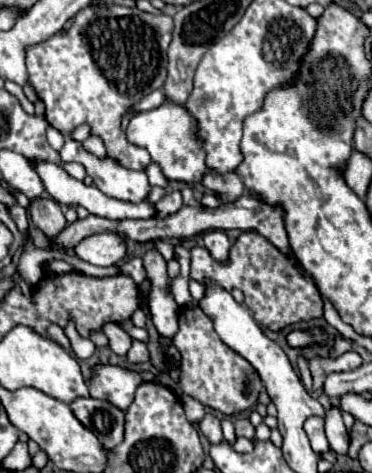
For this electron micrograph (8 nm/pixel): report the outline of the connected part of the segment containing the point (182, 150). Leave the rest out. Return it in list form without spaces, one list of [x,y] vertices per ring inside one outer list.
[[[166,101],[158,109],[138,113],[130,121],[130,125],[126,129],[126,137],[130,143],[144,147],[150,153],[152,161],[162,169],[164,177],[170,181],[200,183],[202,175],[208,173],[208,167],[204,163],[206,155],[204,155],[200,139],[196,137],[196,121],[180,105],[172,105],[170,101]]]

